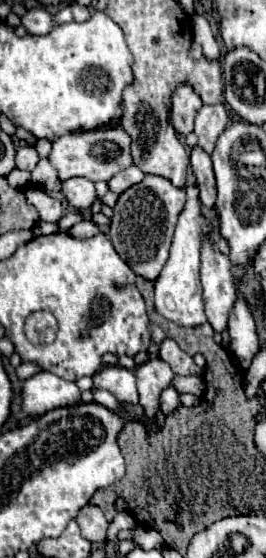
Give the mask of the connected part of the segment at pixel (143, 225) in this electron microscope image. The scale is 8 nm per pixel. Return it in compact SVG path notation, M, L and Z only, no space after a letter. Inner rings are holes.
M146 174L146 178L138 186L132 186L130 190L120 194L110 224L110 240L118 256L132 268L134 274L152 282L160 276L168 260L174 228L180 212L184 210L184 202L184 190L174 188L170 182L166 182L166 178L152 174Z

